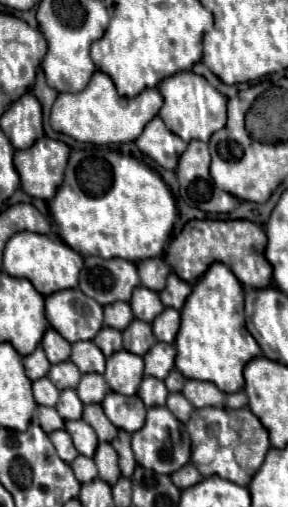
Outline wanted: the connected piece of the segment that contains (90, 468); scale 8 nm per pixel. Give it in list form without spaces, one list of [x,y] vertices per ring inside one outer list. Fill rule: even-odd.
[[[77,455],[77,461],[73,461],[71,467],[73,467],[73,473],[79,479],[79,483],[89,483],[89,481],[97,479],[97,465],[91,457]]]

